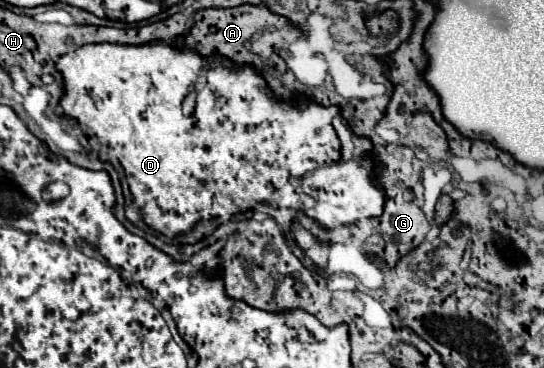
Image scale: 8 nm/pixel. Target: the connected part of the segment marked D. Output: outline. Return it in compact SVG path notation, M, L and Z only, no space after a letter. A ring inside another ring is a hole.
M155 41L155 43L147 43L147 45L141 45L141 47L133 47L133 45L113 45L113 43L99 43L99 45L83 45L83 47L79 47L79 49L75 49L75 51L71 51L69 55L65 55L65 57L59 57L57 59L57 69L63 73L63 79L65 79L65 95L61 97L61 101L59 101L59 109L57 109L57 113L63 113L63 115L69 115L69 117L75 117L77 121L79 121L79 125L83 125L83 127L87 127L87 129L91 129L91 133L93 135L97 135L99 139L107 139L109 141L109 147L113 149L113 153L119 157L119 161L121 161L121 165L123 165L123 169L125 169L125 175L127 175L127 183L129 183L129 187L131 187L131 193L133 193L133 197L135 197L135 201L139 203L139 207L141 207L141 213L143 213L143 217L145 217L145 221L149 221L151 223L151 227L155 229L155 231L161 231L163 235L167 235L167 237L173 237L173 235L179 235L179 233L185 233L185 231L189 231L189 229L193 229L193 225L197 223L197 221L201 221L201 219L217 219L217 223L221 225L221 223L225 223L225 221L229 221L235 213L241 213L241 211L247 211L247 209L251 209L255 203L259 203L259 201L265 201L265 203L269 203L269 206L274 208L275 205L279 205L279 207L289 207L289 209L303 209L309 217L313 217L315 221L319 221L323 227L327 227L327 229L331 229L331 227L339 227L339 225L347 225L347 223L353 223L353 221L357 221L357 219L363 219L363 217L379 217L379 213L383 213L383 203L385 203L385 197L383 197L383 191L379 189L379 187L375 187L373 185L373 179L371 179L371 169L373 169L373 161L367 157L367 153L371 151L371 141L369 139L365 139L365 137L361 137L361 139L357 139L357 161L355 161L355 155L349 159L349 163L343 163L343 159L341 159L341 143L339 143L339 137L337 137L337 133L335 133L335 129L333 129L333 125L331 125L331 113L315 113L315 105L313 103L299 103L299 105L291 105L291 103L279 103L279 101L273 101L271 99L271 93L267 91L267 87L265 87L265 81L263 81L263 77L253 69L253 67L241 67L241 69L227 69L227 67L209 67L207 63L203 63L203 57L199 57L195 51L191 51L191 49L185 49L185 51L179 51L175 45L171 45L171 43L163 43L163 41ZM187 97L195 97L195 105L193 105L193 111L191 113L185 113L183 111L183 103L187 101ZM303 195L309 195L309 197L313 197L317 203L315 203L315 207L311 207L311 209L307 209L305 205L303 205Z

